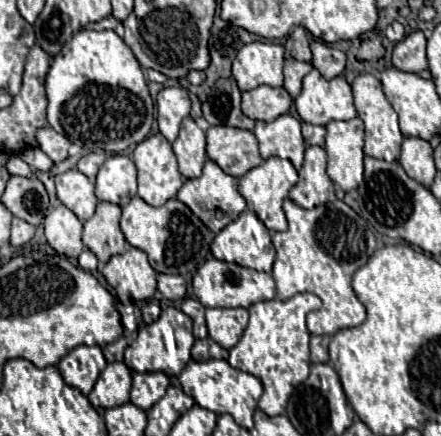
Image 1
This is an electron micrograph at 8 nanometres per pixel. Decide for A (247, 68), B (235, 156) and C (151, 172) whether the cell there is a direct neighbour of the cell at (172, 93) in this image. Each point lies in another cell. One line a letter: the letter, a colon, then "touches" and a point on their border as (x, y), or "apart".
A: apart
B: apart
C: touches (165, 138)

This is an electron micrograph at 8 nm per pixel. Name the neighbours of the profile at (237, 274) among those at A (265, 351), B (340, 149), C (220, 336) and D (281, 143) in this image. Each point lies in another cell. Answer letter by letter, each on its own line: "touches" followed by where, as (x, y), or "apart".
A: touches (260, 300)
B: apart
C: touches (228, 307)
D: apart

